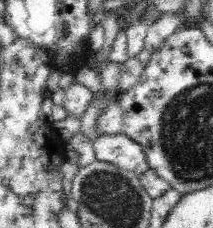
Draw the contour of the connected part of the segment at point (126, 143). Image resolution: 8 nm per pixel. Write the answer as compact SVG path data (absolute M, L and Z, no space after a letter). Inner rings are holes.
M100 135L93 140L86 153L138 175L151 169L143 148L126 135Z

